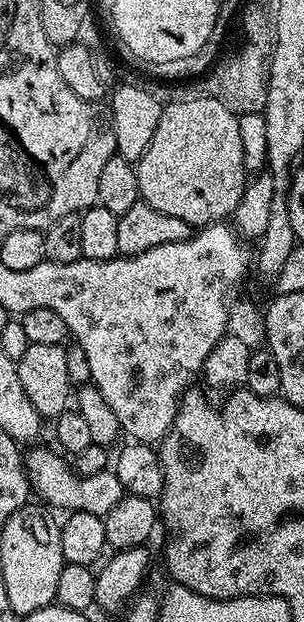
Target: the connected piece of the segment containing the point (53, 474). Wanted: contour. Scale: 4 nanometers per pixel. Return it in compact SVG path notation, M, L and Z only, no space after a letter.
M32 446L26 452L25 466L27 478L31 481L34 494L36 496L39 494L44 499L40 500L48 508L64 507L64 512L67 513L84 511L104 516L109 513L109 509L113 509L113 505L117 505L117 501L123 499L125 492L121 481L117 481L114 470L108 469L101 473L82 476L69 466L68 460L58 450L52 449L50 451L47 447L39 446Z

